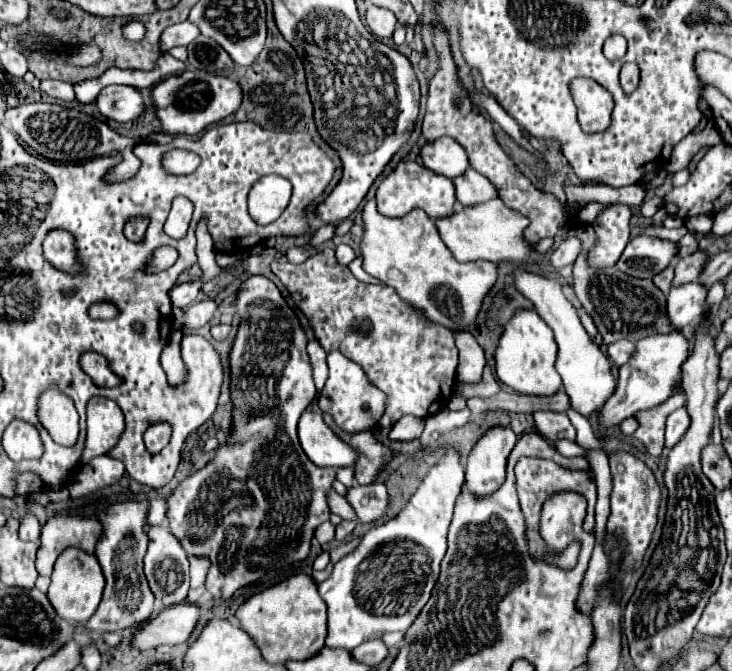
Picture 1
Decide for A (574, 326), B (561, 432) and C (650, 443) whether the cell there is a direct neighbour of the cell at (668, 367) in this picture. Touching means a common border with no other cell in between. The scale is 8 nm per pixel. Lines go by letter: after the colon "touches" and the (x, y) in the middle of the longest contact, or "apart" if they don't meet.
A: touches (611, 396)
B: apart
C: touches (657, 404)

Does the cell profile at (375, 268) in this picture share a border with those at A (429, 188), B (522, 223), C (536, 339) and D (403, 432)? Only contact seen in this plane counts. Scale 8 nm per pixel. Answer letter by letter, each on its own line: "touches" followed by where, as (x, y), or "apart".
A: touches (402, 216)
B: touches (452, 253)
C: apart
D: apart

